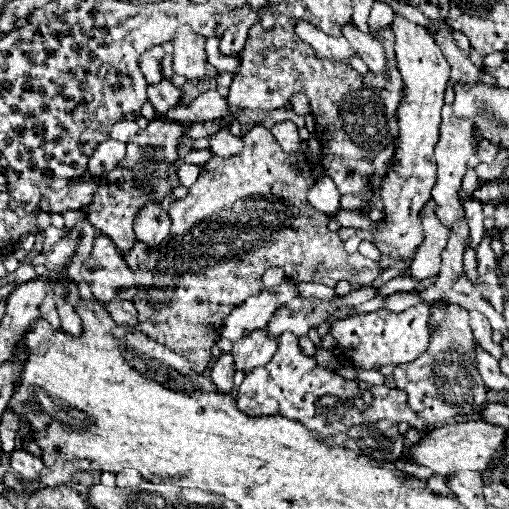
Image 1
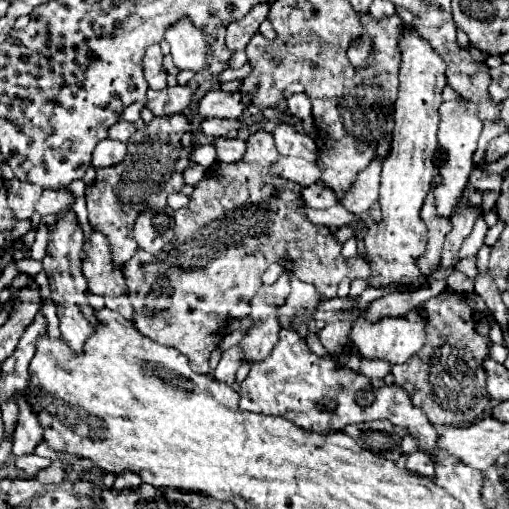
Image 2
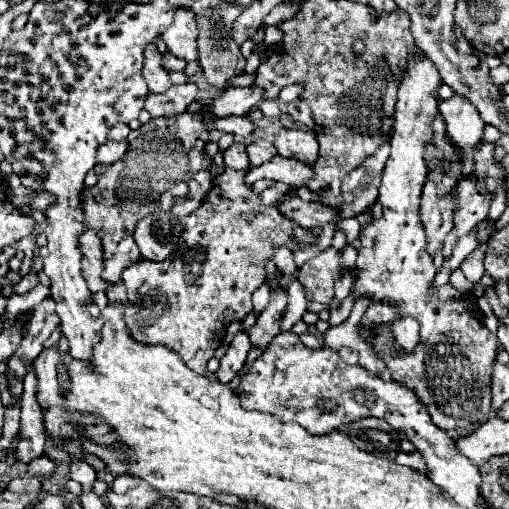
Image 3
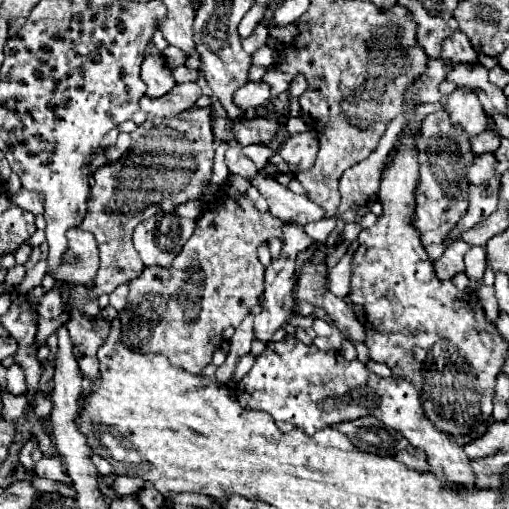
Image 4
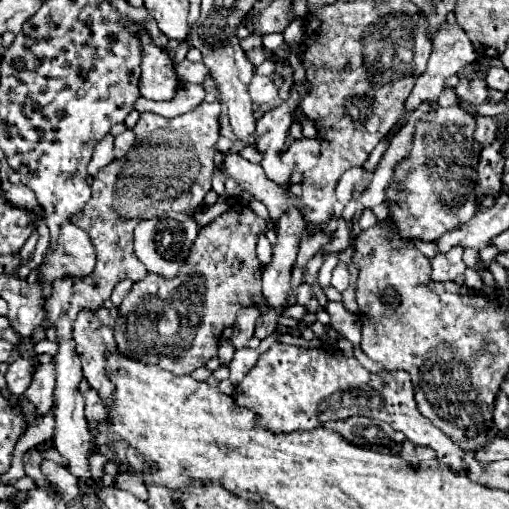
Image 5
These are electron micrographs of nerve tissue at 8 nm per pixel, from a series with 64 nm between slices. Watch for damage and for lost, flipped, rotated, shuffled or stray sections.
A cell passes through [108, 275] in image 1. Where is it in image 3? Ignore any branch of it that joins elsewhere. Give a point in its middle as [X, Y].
[93, 248]

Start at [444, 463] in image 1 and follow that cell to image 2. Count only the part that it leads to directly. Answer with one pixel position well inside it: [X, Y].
[478, 447]

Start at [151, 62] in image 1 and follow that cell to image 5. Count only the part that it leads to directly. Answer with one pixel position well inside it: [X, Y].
[159, 81]

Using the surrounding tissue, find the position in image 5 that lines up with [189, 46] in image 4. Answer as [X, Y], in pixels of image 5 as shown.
[189, 46]

